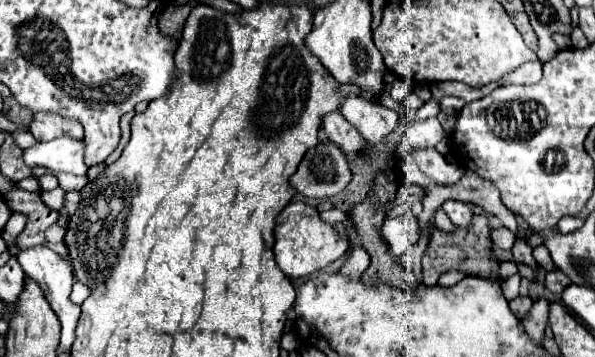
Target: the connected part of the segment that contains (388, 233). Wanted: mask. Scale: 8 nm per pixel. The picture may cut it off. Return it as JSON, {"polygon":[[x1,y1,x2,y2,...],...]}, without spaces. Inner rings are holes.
{"polygon":[[405,212,397,218,385,218,379,234,381,240,387,244,391,256,401,258,419,240,417,216,413,212]]}

